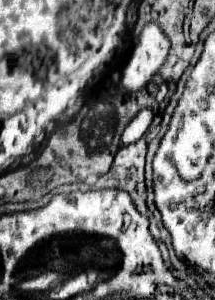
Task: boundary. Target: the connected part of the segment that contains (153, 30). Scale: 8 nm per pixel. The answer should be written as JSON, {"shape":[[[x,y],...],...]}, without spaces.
{"shape":[[[149,22],[143,28],[139,42],[121,76],[121,84],[125,86],[127,94],[133,94],[149,84],[149,80],[157,74],[157,70],[165,62],[167,52],[169,52],[167,36],[159,30],[155,22]]]}

